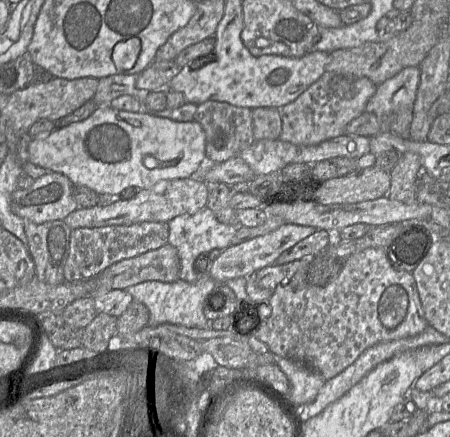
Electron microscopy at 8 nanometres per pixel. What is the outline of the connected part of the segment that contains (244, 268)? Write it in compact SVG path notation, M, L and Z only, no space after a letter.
M287 223L270 233L231 245L224 249L219 257L214 260L209 274L220 283L225 283L233 278L247 277L257 270L275 264L278 257L285 250L307 238L316 230L311 226Z

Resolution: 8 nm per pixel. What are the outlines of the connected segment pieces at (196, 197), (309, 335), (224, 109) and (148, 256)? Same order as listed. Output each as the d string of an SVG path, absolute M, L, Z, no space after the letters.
M198 176L163 180L150 189L140 189L131 199L119 199L106 205L90 208L78 207L65 219L65 223L73 229L96 228L111 225L132 225L141 222L165 222L183 215L194 214L207 207L208 189L206 182Z
M368 248L351 255L344 261L339 259L335 254L329 252L327 249L319 255L314 256L310 263L306 265L306 274L308 285L305 287L292 287L289 283L286 285L279 285L268 302L263 302L257 305L257 311L260 315L261 322L252 335L265 343L273 355L301 361L312 369L318 371L325 380L335 377L346 369L366 349L381 342L416 336L428 327L412 274L394 269L388 262L384 249Z
M206 101L197 106L195 121L205 132L206 163L220 163L234 158L255 141L249 108L237 107L226 102Z
M167 243L158 249L118 261L104 269L96 276L96 286L91 291L90 297L95 298L115 289L127 289L144 281L174 282L180 279L180 267L180 258L177 249Z

